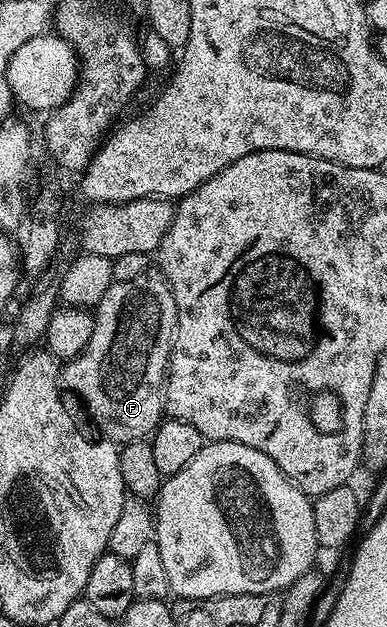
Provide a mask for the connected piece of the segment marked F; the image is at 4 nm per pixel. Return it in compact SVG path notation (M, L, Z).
M149 268L142 276L134 276L134 280L126 280L125 282L113 282L112 286L106 292L106 296L102 296L102 300L94 308L94 317L96 327L90 336L90 340L86 344L86 348L77 358L65 361L62 366L62 382L65 387L68 386L84 401L84 406L88 409L90 417L96 421L96 426L101 430L103 437L109 442L117 444L125 444L136 442L140 439L147 439L152 431L160 425L162 415L164 414L164 384L168 376L168 357L172 351L172 337L176 334L176 305L174 304L174 296L172 289L168 286L168 281L161 276L159 269Z

